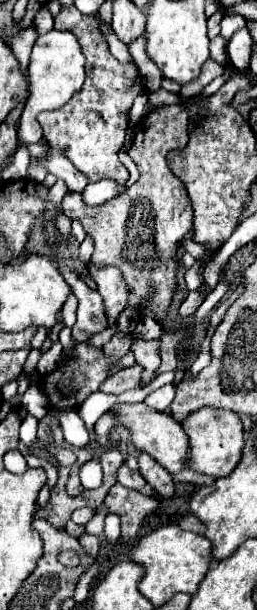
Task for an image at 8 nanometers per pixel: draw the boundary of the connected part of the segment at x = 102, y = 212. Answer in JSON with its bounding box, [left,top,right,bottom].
[61,104,193,322]

